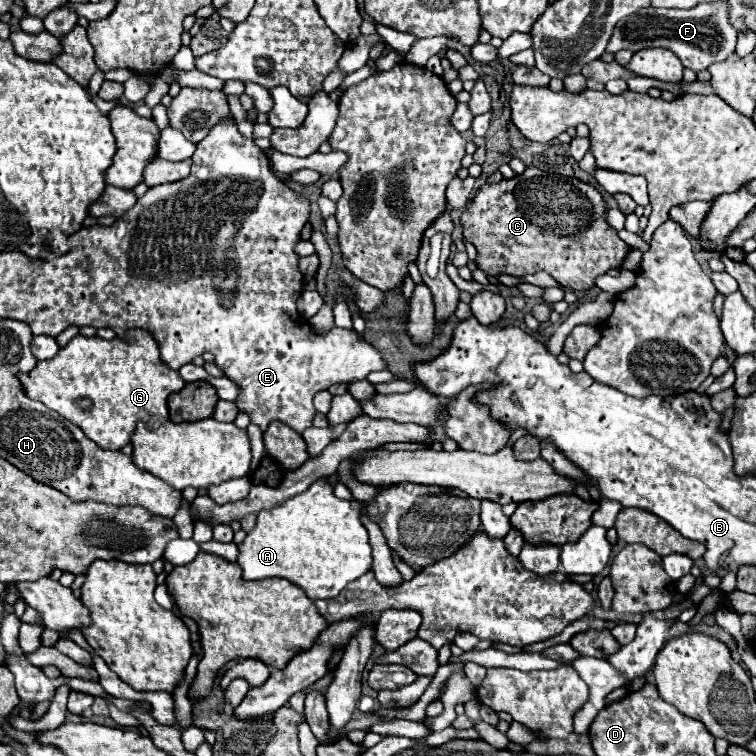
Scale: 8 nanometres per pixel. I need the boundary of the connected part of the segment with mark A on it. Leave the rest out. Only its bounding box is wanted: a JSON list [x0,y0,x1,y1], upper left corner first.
[237,480,371,600]

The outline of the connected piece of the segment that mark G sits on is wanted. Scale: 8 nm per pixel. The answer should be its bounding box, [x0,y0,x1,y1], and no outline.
[17,330,219,450]

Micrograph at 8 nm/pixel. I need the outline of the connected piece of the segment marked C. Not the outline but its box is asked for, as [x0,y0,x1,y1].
[461,168,627,290]

